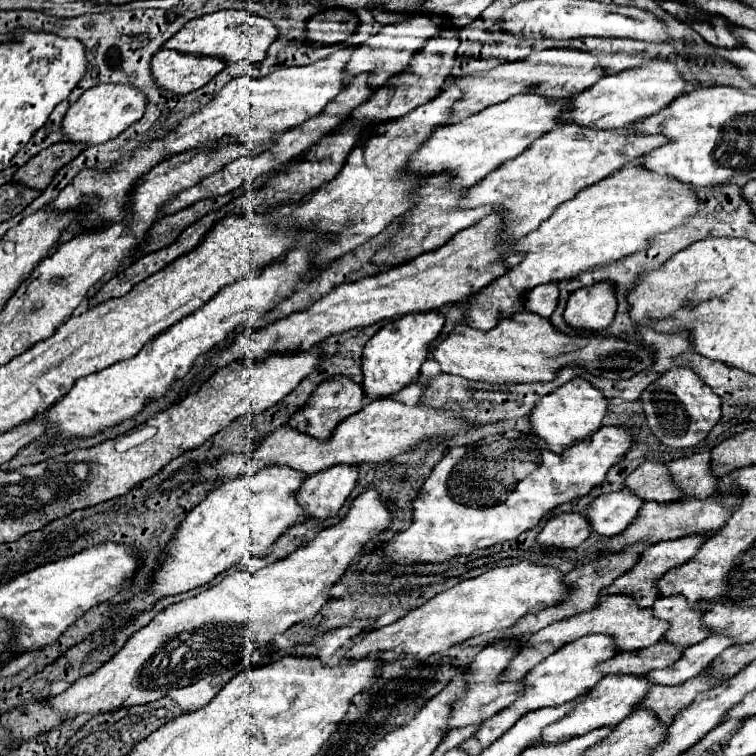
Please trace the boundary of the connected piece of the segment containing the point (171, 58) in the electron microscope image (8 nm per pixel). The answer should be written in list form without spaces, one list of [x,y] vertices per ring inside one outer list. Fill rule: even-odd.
[[[160,50],[152,58],[152,74],[160,88],[172,94],[188,94],[208,84],[226,62],[214,56],[194,56],[176,50]]]

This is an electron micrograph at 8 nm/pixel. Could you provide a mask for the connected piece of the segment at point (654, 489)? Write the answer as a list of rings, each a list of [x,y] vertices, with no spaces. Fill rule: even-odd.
[[[644,462],[628,478],[626,488],[644,496],[646,502],[672,502],[682,496],[682,492],[670,482],[668,470],[660,462]]]

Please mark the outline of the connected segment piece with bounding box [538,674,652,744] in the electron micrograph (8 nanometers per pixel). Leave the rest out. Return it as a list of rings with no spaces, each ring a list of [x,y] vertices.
[[[618,674],[618,676],[604,676],[592,690],[586,692],[586,700],[566,716],[566,720],[558,720],[558,724],[550,724],[546,732],[542,732],[542,740],[538,744],[554,744],[554,740],[566,740],[566,736],[580,736],[582,732],[592,732],[594,728],[602,728],[602,724],[618,724],[630,712],[634,706],[638,706],[644,698],[644,694],[650,690],[650,682],[646,676],[630,676],[630,674]]]

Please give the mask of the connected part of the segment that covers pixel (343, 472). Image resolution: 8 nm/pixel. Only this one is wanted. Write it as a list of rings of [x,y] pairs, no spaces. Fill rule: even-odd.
[[[332,466],[308,476],[298,490],[298,504],[302,504],[306,518],[318,522],[334,518],[352,492],[356,478],[356,466]]]

